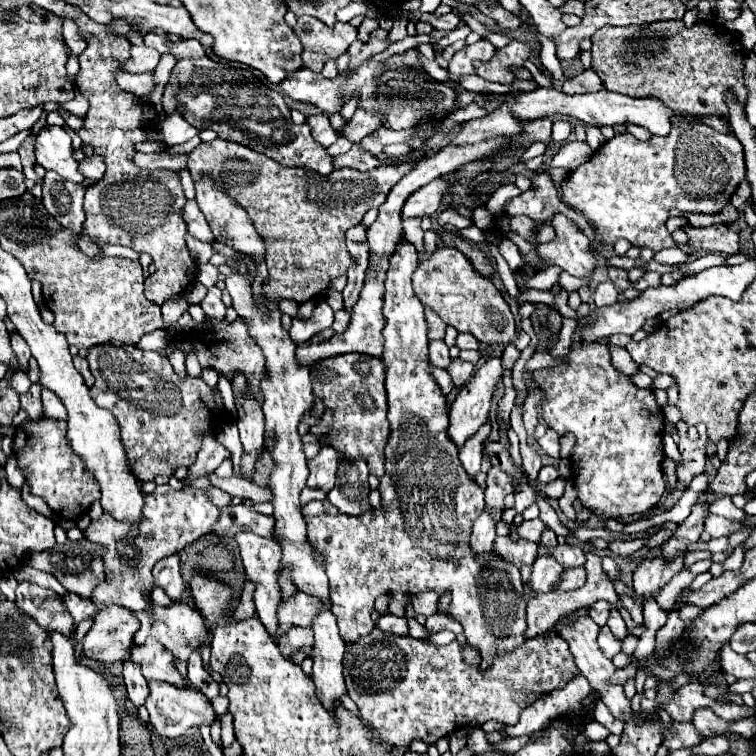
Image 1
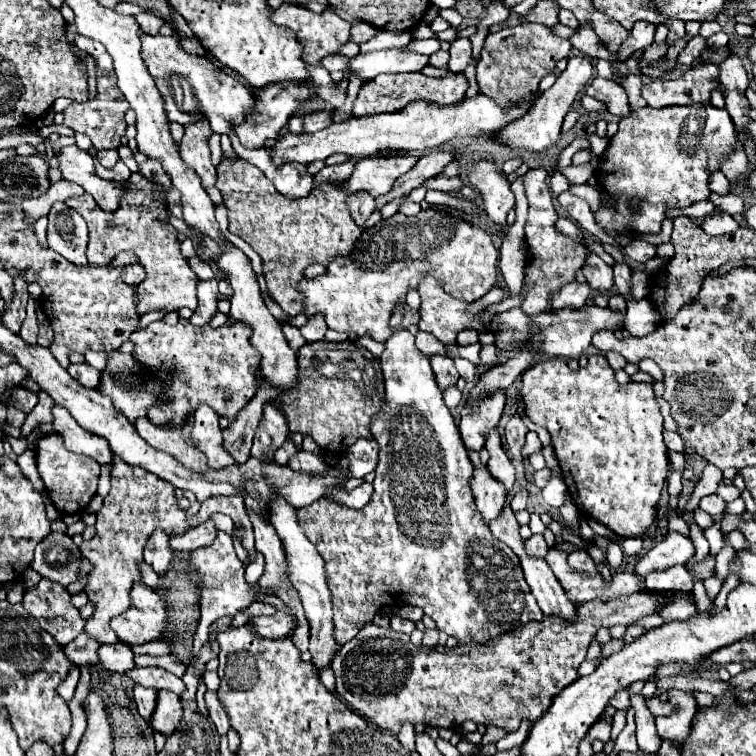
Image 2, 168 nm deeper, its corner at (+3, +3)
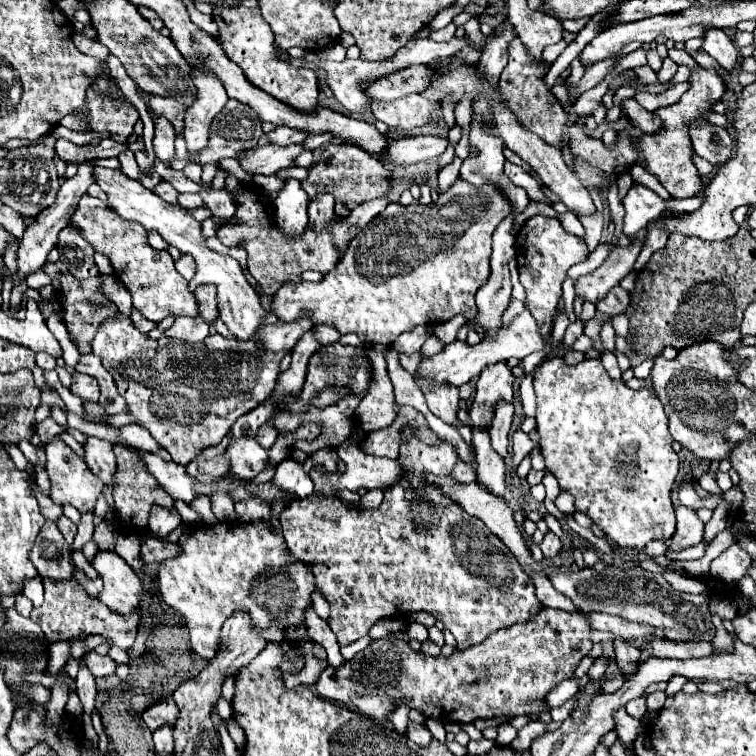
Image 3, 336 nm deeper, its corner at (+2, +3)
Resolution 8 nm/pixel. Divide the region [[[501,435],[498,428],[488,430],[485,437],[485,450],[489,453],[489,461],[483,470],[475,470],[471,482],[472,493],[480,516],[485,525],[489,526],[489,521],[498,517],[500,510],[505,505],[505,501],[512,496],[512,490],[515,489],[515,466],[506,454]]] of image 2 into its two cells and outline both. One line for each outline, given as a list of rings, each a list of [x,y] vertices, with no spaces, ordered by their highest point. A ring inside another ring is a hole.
[[[498,428],[488,430],[485,437],[485,450],[489,453],[489,461],[485,465],[492,477],[495,477],[507,489],[508,498],[515,489],[515,466],[506,454]]]
[[[487,468],[475,470],[471,482],[472,493],[480,516],[485,525],[489,526],[489,521],[498,517],[500,510],[508,500],[507,489],[492,477]]]

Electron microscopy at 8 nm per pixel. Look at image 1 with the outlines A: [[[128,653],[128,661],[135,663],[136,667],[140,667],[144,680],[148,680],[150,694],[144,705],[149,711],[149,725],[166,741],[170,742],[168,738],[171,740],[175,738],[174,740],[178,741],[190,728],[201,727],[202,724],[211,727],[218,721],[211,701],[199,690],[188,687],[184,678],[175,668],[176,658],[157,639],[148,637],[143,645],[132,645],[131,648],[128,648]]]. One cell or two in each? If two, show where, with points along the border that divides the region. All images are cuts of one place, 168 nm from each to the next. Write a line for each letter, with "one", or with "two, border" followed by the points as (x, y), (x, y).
A: two, border (148, 681), (156, 679), (172, 683), (178, 688), (188, 687)

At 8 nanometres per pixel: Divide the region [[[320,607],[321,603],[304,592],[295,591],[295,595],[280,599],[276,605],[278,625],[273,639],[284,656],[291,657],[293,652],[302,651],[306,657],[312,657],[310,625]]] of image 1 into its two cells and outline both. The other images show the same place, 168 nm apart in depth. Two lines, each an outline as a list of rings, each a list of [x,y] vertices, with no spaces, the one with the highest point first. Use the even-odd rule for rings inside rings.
[[[295,591],[295,595],[281,598],[279,604],[276,605],[278,625],[273,634],[275,643],[279,643],[291,627],[310,627],[312,617],[316,615],[320,607],[321,603],[311,596],[304,595],[304,592]]]
[[[291,627],[290,631],[279,640],[278,646],[284,656],[291,657],[293,652],[305,652],[306,657],[312,657],[313,633],[310,627]]]

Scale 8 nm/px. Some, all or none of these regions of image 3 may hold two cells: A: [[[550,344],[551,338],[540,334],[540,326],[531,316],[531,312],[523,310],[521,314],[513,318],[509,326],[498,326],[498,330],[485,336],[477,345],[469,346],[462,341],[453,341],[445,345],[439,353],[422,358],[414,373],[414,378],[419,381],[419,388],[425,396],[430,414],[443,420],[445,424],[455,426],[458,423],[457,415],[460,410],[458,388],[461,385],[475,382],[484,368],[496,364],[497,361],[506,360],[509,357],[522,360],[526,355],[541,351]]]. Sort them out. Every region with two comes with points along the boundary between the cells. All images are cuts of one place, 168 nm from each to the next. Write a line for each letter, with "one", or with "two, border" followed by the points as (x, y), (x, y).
A: two, border (419, 381), (422, 379), (429, 386), (440, 383), (450, 384), (457, 388)

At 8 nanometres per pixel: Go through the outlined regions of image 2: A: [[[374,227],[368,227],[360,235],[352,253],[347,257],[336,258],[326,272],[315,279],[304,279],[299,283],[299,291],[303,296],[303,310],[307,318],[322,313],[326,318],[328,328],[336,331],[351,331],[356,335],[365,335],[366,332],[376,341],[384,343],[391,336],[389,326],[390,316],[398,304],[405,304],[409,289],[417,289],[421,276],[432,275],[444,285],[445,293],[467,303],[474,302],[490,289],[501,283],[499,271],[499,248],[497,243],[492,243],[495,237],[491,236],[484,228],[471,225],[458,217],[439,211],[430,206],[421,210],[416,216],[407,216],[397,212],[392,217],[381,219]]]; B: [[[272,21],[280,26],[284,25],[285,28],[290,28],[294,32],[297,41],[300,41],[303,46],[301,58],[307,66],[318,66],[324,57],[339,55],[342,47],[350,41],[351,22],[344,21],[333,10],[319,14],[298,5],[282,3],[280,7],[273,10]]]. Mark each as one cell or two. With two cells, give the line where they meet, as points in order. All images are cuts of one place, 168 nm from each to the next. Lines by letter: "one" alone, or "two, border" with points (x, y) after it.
A: one
B: one

